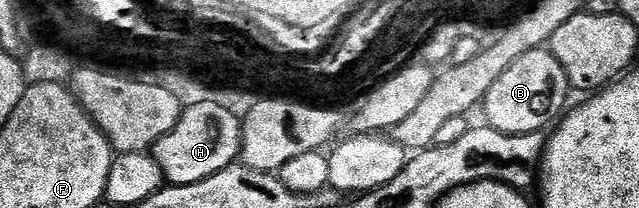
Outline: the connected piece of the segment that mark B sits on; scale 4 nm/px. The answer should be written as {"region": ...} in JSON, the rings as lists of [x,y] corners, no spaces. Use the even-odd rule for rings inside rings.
{"region":[[[545,48],[533,49],[516,59],[512,67],[492,83],[484,102],[486,117],[490,120],[487,122],[502,133],[537,133],[545,130],[545,125],[549,126],[567,108],[566,96],[571,93],[564,67],[560,67]]]}

